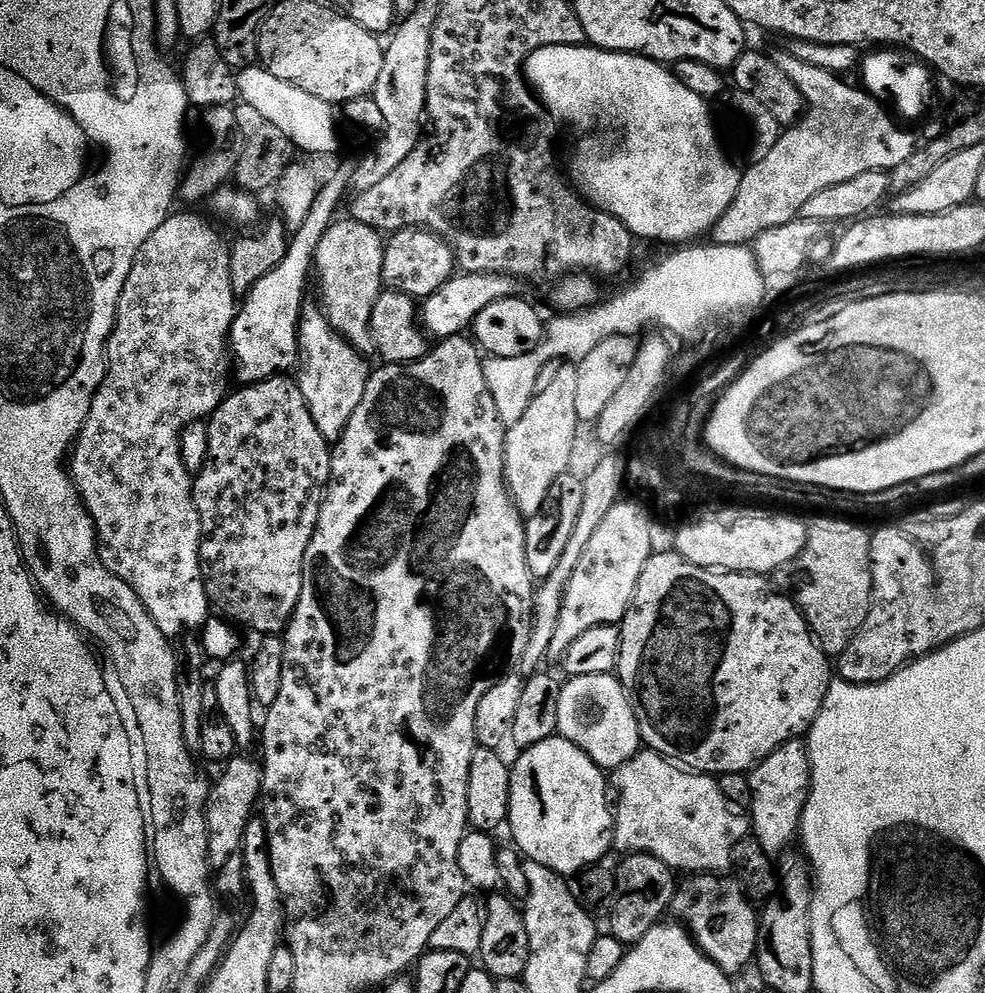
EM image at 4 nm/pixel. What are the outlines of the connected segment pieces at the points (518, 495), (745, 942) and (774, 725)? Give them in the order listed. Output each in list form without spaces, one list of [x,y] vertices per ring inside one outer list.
[[[575,367],[557,368],[560,369],[552,377],[547,377],[548,385],[546,380],[532,396],[526,414],[507,429],[504,437],[504,481],[508,484],[512,503],[524,518],[540,515],[557,480],[569,471],[568,463],[576,448],[576,427],[582,424],[576,409],[578,374]]]
[[[692,874],[685,880],[688,881],[685,884],[683,881],[672,896],[671,915],[677,916],[673,917],[687,929],[688,935],[692,937],[700,951],[705,956],[709,956],[723,972],[735,974],[735,972],[742,971],[747,964],[751,965],[756,955],[756,939],[760,925],[757,909],[752,909],[755,907],[741,892],[739,884],[736,883],[735,879],[721,878],[716,874]]]
[[[668,550],[668,552],[657,551],[648,561],[646,566],[642,570],[642,578],[638,578],[638,590],[634,594],[632,599],[632,606],[628,609],[628,613],[625,614],[622,623],[619,625],[620,630],[620,657],[616,663],[615,675],[620,681],[620,685],[624,688],[624,693],[628,695],[628,700],[632,704],[634,714],[638,718],[638,730],[640,731],[641,741],[651,751],[662,754],[666,759],[673,761],[693,772],[702,772],[705,774],[723,774],[726,772],[742,772],[749,773],[757,764],[761,764],[770,754],[774,754],[774,750],[778,750],[786,742],[791,740],[801,739],[811,729],[812,723],[820,717],[820,711],[822,710],[822,702],[826,698],[828,693],[828,687],[832,685],[834,679],[834,668],[830,663],[829,657],[820,648],[820,645],[816,643],[815,636],[808,630],[808,624],[804,620],[803,614],[800,613],[800,609],[796,607],[795,599],[783,596],[780,592],[775,592],[772,589],[773,581],[766,576],[750,576],[746,572],[722,572],[719,570],[713,570],[711,568],[699,568],[694,566],[690,562],[686,562],[682,557],[674,550]]]

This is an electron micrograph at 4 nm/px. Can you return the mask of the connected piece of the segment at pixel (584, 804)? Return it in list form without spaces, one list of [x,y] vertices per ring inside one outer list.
[[[557,734],[550,737],[548,740],[538,742],[538,746],[530,746],[523,749],[519,753],[516,764],[511,765],[512,781],[510,782],[510,806],[508,807],[508,823],[507,827],[512,828],[511,843],[518,849],[521,857],[527,858],[533,864],[541,864],[550,870],[554,870],[558,875],[565,878],[575,877],[577,874],[584,871],[585,868],[590,868],[601,863],[600,860],[608,851],[613,851],[614,848],[614,812],[610,807],[610,784],[606,779],[605,769],[598,767],[596,763],[588,757],[574,742],[564,739],[563,736]]]

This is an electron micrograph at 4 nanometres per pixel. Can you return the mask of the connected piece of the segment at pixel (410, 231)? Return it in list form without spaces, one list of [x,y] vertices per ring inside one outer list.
[[[406,228],[387,237],[384,245],[382,274],[385,285],[393,292],[413,298],[427,298],[454,275],[454,253],[440,237],[422,228]]]

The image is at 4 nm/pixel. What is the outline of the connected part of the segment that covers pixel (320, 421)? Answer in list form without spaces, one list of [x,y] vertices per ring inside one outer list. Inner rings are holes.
[[[312,302],[305,303],[300,313],[300,396],[312,415],[310,422],[318,426],[318,434],[329,442],[340,439],[354,410],[358,410],[358,402],[362,402],[366,394],[370,368],[364,365],[364,360],[365,357],[330,326],[323,308]]]

